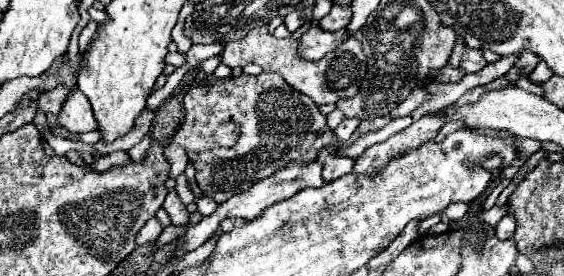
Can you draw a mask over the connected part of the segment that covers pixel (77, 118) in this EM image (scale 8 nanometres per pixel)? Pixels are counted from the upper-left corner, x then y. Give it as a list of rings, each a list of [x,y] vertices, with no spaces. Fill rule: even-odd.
[[[76,88],[68,96],[68,100],[64,102],[58,118],[48,114],[48,124],[50,126],[54,126],[56,120],[58,120],[58,124],[62,124],[72,134],[82,134],[82,132],[98,130],[98,122],[96,122],[94,114],[92,114],[88,98],[80,90],[76,90]]]

